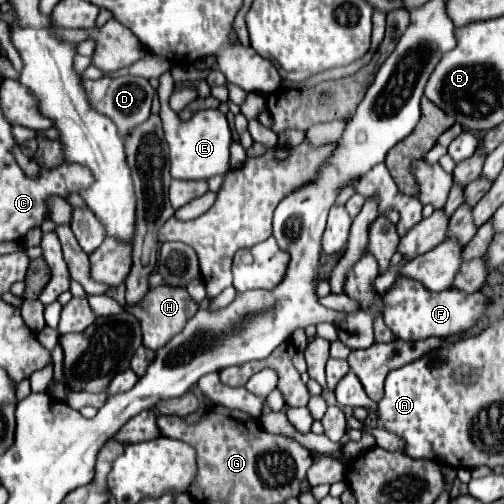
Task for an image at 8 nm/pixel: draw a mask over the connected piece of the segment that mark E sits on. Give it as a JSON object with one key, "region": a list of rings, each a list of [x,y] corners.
{"region":[[[170,71],[159,77],[157,93],[160,101],[160,119],[166,143],[170,147],[170,175],[172,179],[188,179],[188,181],[208,181],[216,175],[226,175],[230,171],[230,145],[232,133],[218,109],[198,111],[190,121],[180,121],[178,115],[169,107],[169,98],[174,91],[175,82]]]}

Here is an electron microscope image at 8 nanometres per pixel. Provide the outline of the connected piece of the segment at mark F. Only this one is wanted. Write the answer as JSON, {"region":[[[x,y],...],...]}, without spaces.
{"region":[[[400,279],[386,295],[384,295],[384,303],[386,303],[386,309],[384,309],[384,323],[398,335],[398,339],[426,339],[430,335],[434,337],[448,337],[448,335],[454,335],[458,331],[464,331],[468,329],[470,325],[476,323],[476,319],[484,313],[484,307],[486,307],[486,297],[480,295],[480,293],[462,293],[462,291],[440,291],[440,293],[430,293],[426,291],[420,283],[416,281],[410,281],[410,279]]]}

